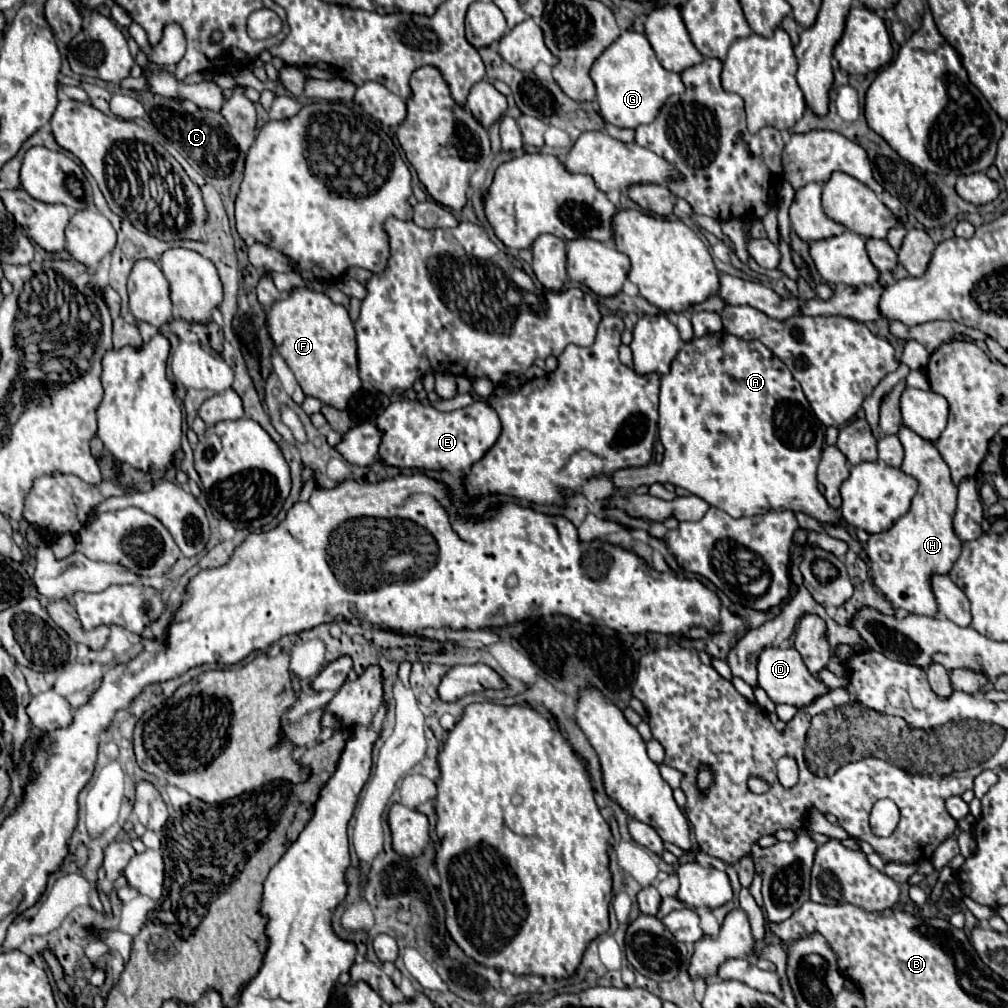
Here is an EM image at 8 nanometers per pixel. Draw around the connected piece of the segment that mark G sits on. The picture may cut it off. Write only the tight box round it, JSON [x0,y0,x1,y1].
[590,30,684,128]

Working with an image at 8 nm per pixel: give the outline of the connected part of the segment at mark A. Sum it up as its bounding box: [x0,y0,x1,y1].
[612,332,838,524]

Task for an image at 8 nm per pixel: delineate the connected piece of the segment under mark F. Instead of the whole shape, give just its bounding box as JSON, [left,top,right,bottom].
[266,288,362,410]

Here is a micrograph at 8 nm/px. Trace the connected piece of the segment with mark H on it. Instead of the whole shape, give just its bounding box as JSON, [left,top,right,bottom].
[864,428,962,616]

